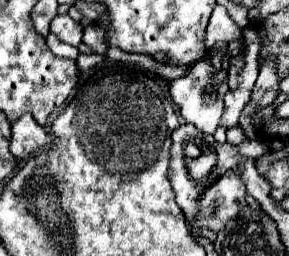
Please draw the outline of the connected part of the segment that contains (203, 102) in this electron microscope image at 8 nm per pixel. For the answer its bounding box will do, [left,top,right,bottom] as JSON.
[170,62,228,134]

